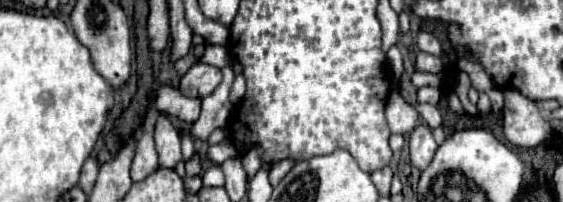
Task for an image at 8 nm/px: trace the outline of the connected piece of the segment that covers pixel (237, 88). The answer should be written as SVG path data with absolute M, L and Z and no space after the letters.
M240 74L240 76L236 76L236 80L234 80L234 84L232 84L232 90L230 90L230 100L236 104L236 102L240 102L242 100L242 96L244 96L244 90L246 90L246 80L244 80L244 76Z

